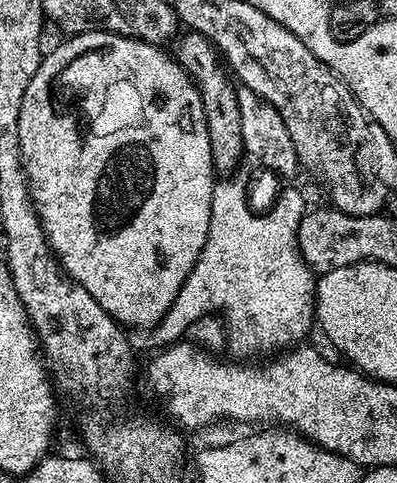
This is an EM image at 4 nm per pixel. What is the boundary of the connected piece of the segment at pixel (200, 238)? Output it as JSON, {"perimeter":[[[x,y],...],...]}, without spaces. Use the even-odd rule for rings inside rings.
{"perimeter":[[[81,32],[72,35],[70,38],[64,39],[58,46],[57,50],[46,53],[43,57],[43,61],[39,64],[37,74],[33,74],[33,82],[29,82],[29,90],[25,90],[25,102],[21,102],[21,118],[17,118],[17,134],[21,138],[21,146],[23,147],[23,156],[29,156],[29,158],[23,158],[23,160],[29,160],[29,166],[27,169],[27,184],[31,187],[31,199],[35,201],[35,213],[41,218],[43,223],[43,229],[47,235],[48,242],[51,243],[51,250],[55,253],[55,259],[58,260],[61,267],[63,267],[64,273],[70,276],[71,279],[75,280],[85,290],[89,290],[89,294],[93,294],[93,298],[101,306],[101,310],[105,310],[109,313],[114,320],[119,321],[120,325],[126,326],[128,329],[131,328],[143,328],[142,330],[150,329],[152,326],[158,324],[159,320],[169,310],[169,306],[173,306],[173,302],[177,298],[177,294],[181,290],[181,286],[185,282],[185,278],[189,278],[189,274],[193,270],[193,266],[197,262],[197,258],[201,254],[201,250],[205,246],[205,238],[209,234],[209,218],[211,217],[211,203],[213,202],[213,190],[217,183],[217,173],[214,168],[211,167],[211,155],[209,154],[209,130],[205,126],[205,114],[203,113],[203,103],[201,102],[201,94],[199,89],[195,87],[195,81],[192,80],[191,76],[179,65],[177,59],[173,58],[172,53],[166,47],[158,44],[150,44],[149,42],[141,42],[137,38],[129,38],[128,36],[122,36],[121,34],[113,34],[112,32]],[[97,104],[97,108],[101,108],[101,104],[105,104],[105,112],[101,110],[93,110]],[[109,104],[115,104],[119,108],[113,108]],[[73,120],[85,120],[87,122],[87,136],[99,136],[99,138],[107,138],[107,134],[111,132],[117,132],[117,130],[125,130],[127,128],[127,154],[123,152],[119,158],[127,158],[125,160],[125,170],[105,170],[107,164],[111,162],[91,162],[87,160],[87,144],[79,144],[77,140],[77,134],[75,134],[75,126],[71,124]]]}

